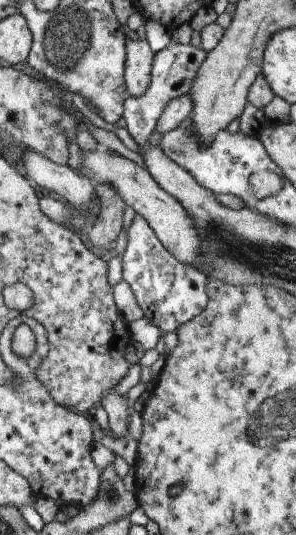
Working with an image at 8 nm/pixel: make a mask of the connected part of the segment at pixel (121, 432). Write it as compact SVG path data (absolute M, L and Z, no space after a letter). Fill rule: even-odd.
M109 390L101 397L96 407L101 406L107 416L107 424L113 439L125 438L129 434L127 430L128 412L131 410L131 402L127 396L119 396L113 390Z

